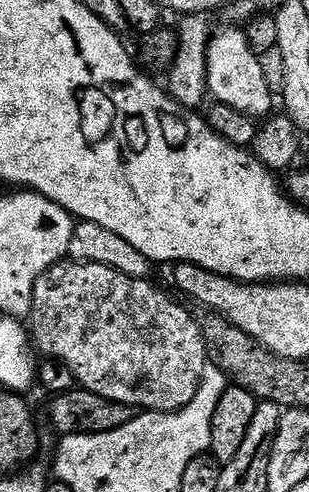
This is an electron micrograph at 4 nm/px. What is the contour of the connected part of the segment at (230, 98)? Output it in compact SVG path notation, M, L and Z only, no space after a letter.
M243 28L224 29L221 33L211 34L208 43L208 91L219 104L234 107L253 119L269 116L268 108L274 101L274 94L266 87L266 79L262 79L262 63L257 50L249 47Z

